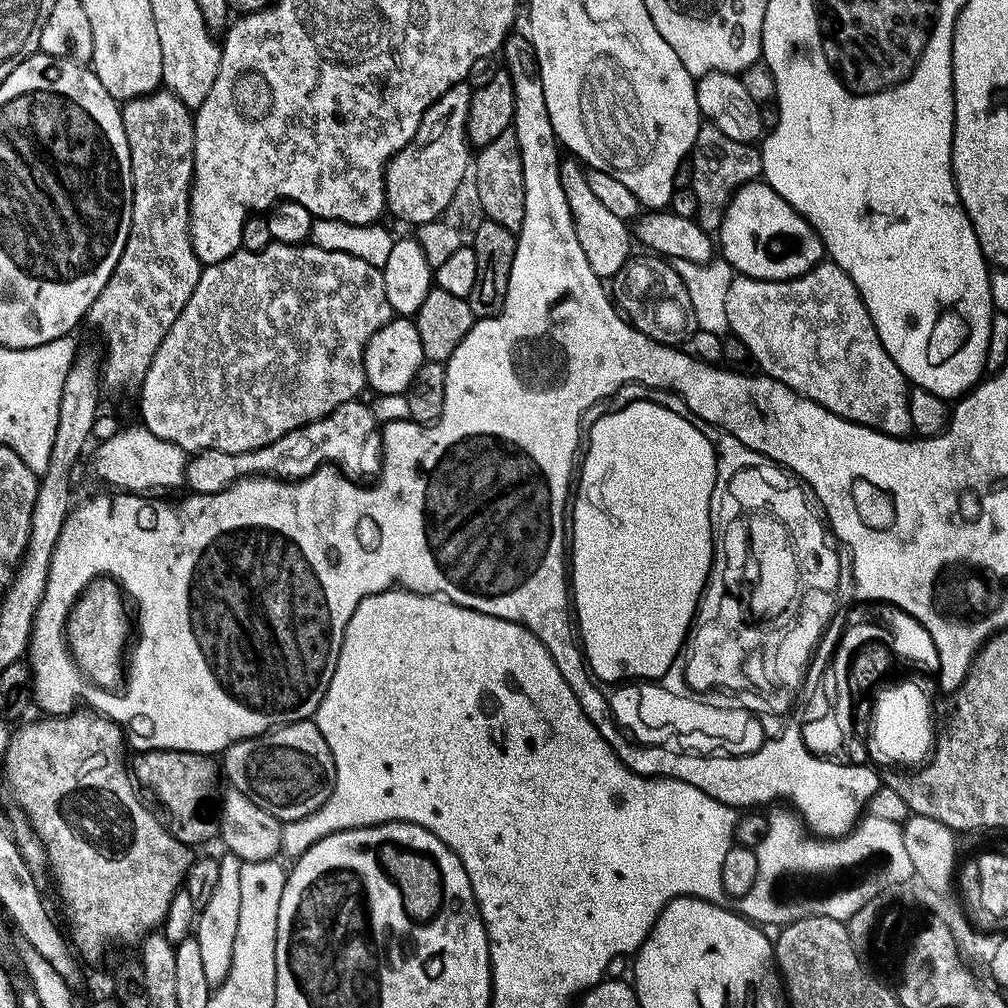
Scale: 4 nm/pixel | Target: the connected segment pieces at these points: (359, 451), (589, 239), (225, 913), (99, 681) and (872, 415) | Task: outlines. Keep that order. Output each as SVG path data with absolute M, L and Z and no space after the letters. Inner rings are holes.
M351 400L350 402L346 402L346 406L338 406L338 410L334 410L334 414L330 414L326 418L322 418L318 422L314 422L310 426L306 426L302 430L294 430L294 434L286 434L286 438L282 438L278 442L274 442L274 446L266 446L257 452L251 452L250 454L222 454L221 452L202 452L193 455L188 462L188 479L186 484L187 487L192 487L191 491L197 496L217 496L218 494L225 492L226 489L234 487L238 481L247 480L253 476L267 476L269 478L275 478L278 480L295 482L298 480L306 480L309 476L313 476L314 473L318 471L318 469L327 468L329 466L335 466L337 469L339 469L339 471L343 472L349 480L368 482L373 478L379 477L380 467L382 467L382 465L384 465L384 437L382 435L381 421L376 421L375 414L372 413L366 405L364 405L364 402L361 402L360 400Z
M568 158L561 163L560 177L562 178L562 190L566 190L566 202L570 202L570 214L574 218L574 230L578 234L578 243L582 245L582 251L586 259L590 261L590 270L598 274L598 278L605 282L616 279L616 275L623 270L628 261L633 259L632 244L633 233L629 225L616 217L605 204L590 190L588 172L585 165L575 158Z
M231 854L225 857L220 860L218 890L214 890L208 905L199 909L194 931L194 939L202 953L206 979L213 990L223 988L230 978L230 966L234 964L234 945L238 943L238 921L242 918L242 870L245 863Z
M105 578L81 593L68 617L66 640L73 661L85 679L103 691L119 689L126 678L126 655L131 638L125 605L123 589L115 580Z
M825 262L797 280L752 280L748 276L733 279L726 298L726 318L731 335L744 343L763 375L782 382L782 386L851 424L861 424L887 436L913 435L908 401L910 381L890 358L882 338L878 338L874 318L870 318L858 286L837 264Z

